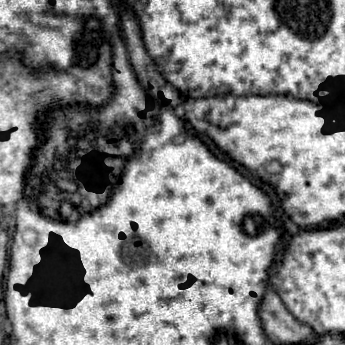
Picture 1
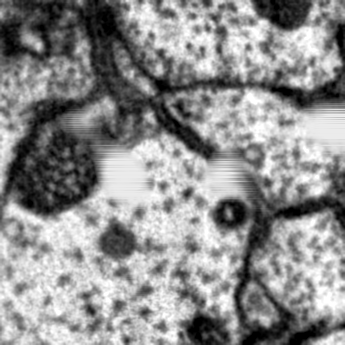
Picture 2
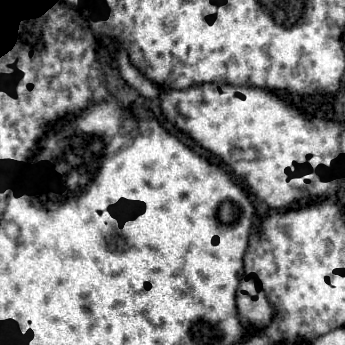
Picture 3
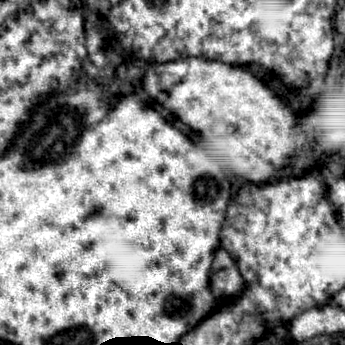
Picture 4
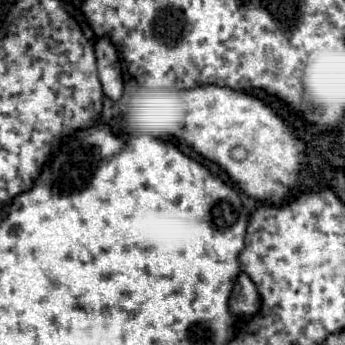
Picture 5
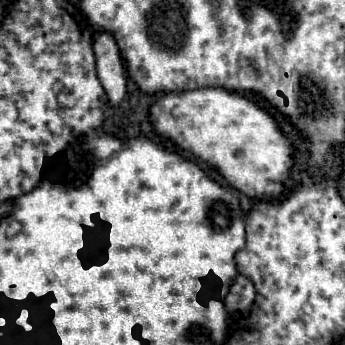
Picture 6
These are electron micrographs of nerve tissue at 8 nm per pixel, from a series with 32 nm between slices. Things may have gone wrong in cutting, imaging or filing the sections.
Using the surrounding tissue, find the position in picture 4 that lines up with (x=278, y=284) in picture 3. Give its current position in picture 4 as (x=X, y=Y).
(x=255, y=260)

